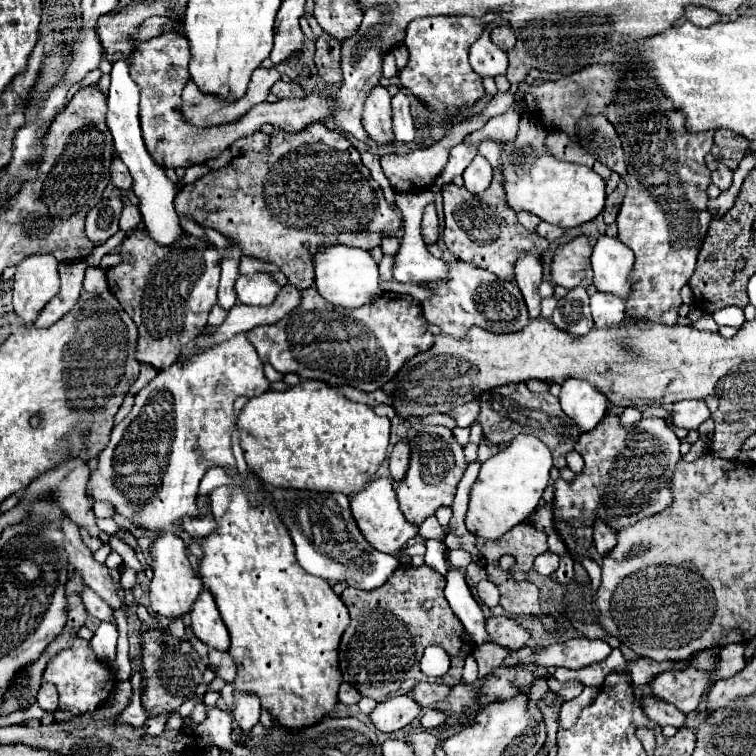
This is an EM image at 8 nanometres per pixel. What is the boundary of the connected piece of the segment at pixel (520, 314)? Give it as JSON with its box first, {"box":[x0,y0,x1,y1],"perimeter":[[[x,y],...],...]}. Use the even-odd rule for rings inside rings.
{"box":[422,261,528,337],"perimeter":[[[464,261],[448,263],[450,273],[444,285],[426,285],[434,289],[434,297],[422,303],[422,311],[426,321],[438,325],[444,333],[452,337],[460,337],[472,325],[482,329],[490,329],[494,333],[508,333],[516,329],[524,329],[528,325],[528,311],[524,299],[520,297],[520,289],[514,281],[500,281],[494,273],[468,265]]]}

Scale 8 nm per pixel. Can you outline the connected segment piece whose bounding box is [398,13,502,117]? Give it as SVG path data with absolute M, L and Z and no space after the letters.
M488 13L482 19L454 17L454 23L452 17L414 19L406 29L404 43L408 47L410 61L398 75L400 83L442 117L452 117L462 107L476 103L484 95L484 87L482 77L474 69L470 69L468 49L472 41L482 35L482 27L486 23L498 23L500 19L500 13Z

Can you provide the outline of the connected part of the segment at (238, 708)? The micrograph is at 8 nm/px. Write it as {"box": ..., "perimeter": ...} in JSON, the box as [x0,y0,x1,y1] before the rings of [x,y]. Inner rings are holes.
{"box":[232,691,260,733],"perimeter":[[[234,691],[232,697],[232,717],[234,721],[240,725],[240,729],[244,733],[250,733],[250,729],[258,723],[260,719],[260,699],[258,695],[254,697],[254,693],[242,693],[242,691]]]}

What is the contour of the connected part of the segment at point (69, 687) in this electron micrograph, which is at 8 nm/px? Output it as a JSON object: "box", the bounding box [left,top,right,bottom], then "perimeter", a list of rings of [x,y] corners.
{"box":[44,637,116,715],"perimeter":[[[76,637],[74,645],[70,649],[64,649],[48,663],[48,667],[44,671],[44,679],[56,685],[56,689],[60,693],[60,709],[70,711],[72,715],[82,715],[86,711],[98,709],[112,695],[114,683],[116,683],[112,671],[108,671],[108,667],[102,665],[94,657],[90,643],[82,637]]]}

